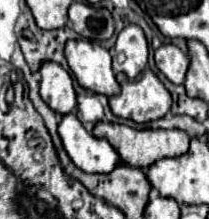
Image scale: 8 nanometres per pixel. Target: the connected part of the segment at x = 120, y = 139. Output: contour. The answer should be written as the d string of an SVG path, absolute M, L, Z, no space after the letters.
M97 122L93 128L97 138L105 138L119 154L119 158L135 168L147 168L155 160L167 156L183 156L189 148L189 136L183 130L135 130L125 124L111 124L111 122Z

